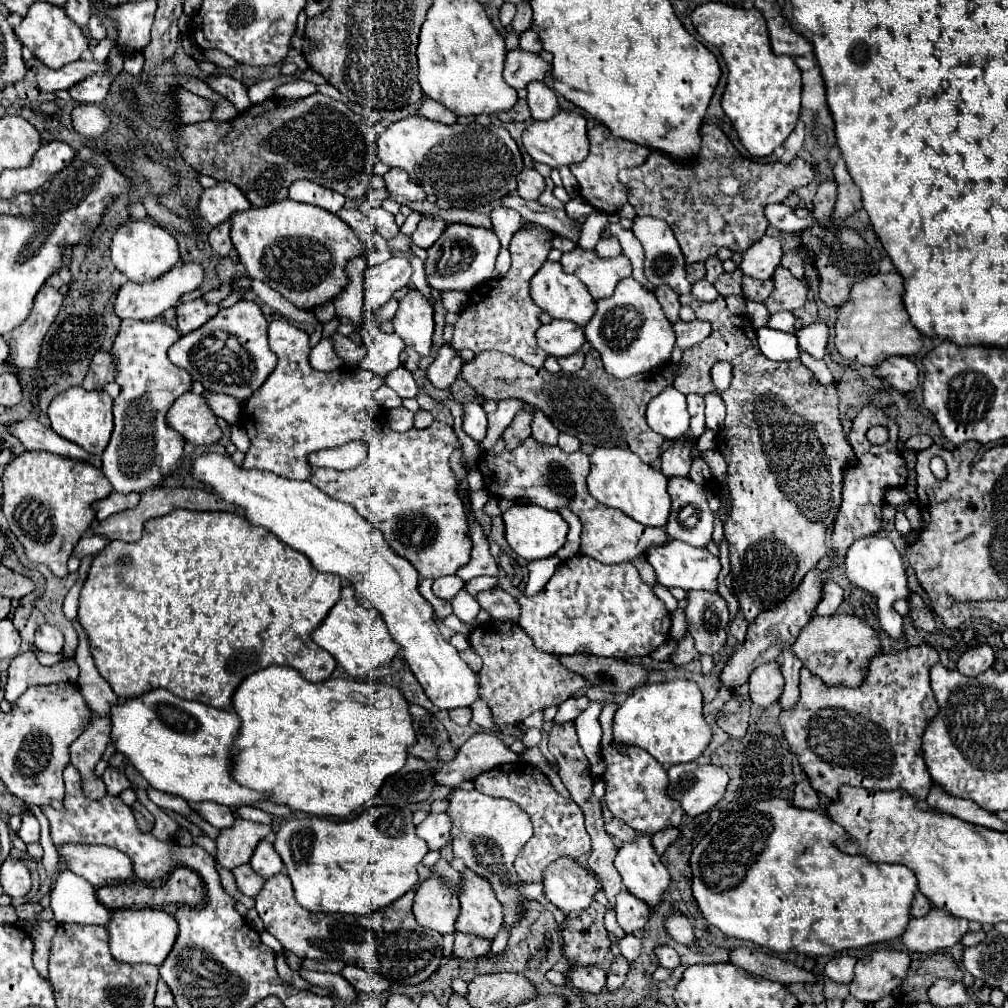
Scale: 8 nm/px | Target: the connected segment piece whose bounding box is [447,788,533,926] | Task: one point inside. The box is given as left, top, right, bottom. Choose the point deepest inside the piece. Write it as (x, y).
(488, 833)

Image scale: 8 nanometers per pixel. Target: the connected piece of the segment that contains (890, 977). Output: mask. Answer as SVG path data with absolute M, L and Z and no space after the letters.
M871 950L859 958L855 978L849 984L851 996L861 1002L877 1002L897 988L909 968L909 954L893 950Z

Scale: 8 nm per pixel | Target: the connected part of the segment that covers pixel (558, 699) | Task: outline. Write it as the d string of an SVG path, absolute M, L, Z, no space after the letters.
M493 622L493 626L477 626L469 634L469 642L483 660L479 674L481 698L489 704L493 722L499 726L519 724L537 710L559 706L585 684L579 674L573 674L559 662L559 656L537 650L533 640L517 624Z

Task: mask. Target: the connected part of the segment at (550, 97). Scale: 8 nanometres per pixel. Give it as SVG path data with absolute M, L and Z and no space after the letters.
M531 82L527 86L527 102L533 120L541 120L541 122L551 120L559 110L557 96L551 88L545 86L545 82Z

